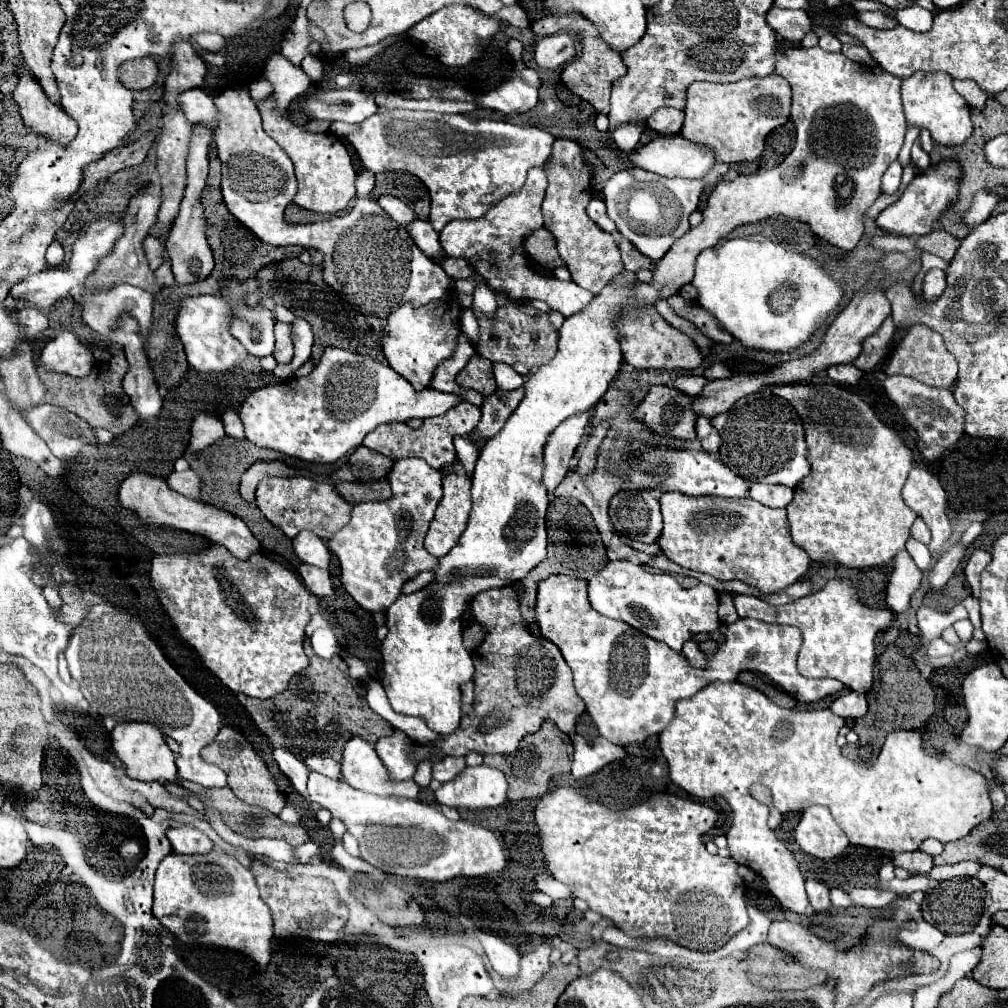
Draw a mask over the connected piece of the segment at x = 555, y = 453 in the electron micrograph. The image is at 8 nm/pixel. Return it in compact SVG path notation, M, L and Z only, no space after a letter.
M576 413L548 435L546 445L544 445L544 473L542 473L542 483L548 493L552 493L560 481L566 477L570 469L570 461L576 453L576 447L584 441L586 437L586 427L590 423L590 413Z

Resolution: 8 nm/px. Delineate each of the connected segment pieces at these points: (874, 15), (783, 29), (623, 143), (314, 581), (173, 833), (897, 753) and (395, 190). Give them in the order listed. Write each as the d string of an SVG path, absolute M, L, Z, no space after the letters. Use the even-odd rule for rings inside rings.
M866 11L866 13L860 13L858 15L862 19L864 25L870 25L870 27L876 27L876 29L892 29L898 25L896 19L890 19L890 17L884 17L880 11Z
M772 7L766 13L766 23L786 41L798 43L810 31L810 17L802 11Z
M640 121L640 123L622 123L614 129L614 141L616 145L622 149L622 151L630 151L636 147L642 131L646 129L646 121Z
M300 565L298 573L304 585L318 597L328 597L334 593L329 570L323 570L313 565Z
M190 825L168 829L168 839L174 851L182 855L206 855L214 849L214 843L202 831Z
M712 681L694 697L678 701L674 719L660 733L660 747L668 759L670 779L692 797L709 800L718 795L724 797L732 807L734 823L726 833L730 857L736 863L760 873L766 879L772 895L786 909L802 915L814 915L814 909L808 903L804 877L794 855L782 841L778 841L775 832L766 823L772 807L778 811L804 811L812 805L824 805L830 809L832 817L848 835L852 845L864 845L892 853L916 851L928 837L934 837L942 843L956 841L992 815L988 779L982 773L956 765L948 757L924 753L920 731L890 733L882 745L878 761L872 767L862 767L854 761L848 761L836 745L836 735L842 725L844 721L840 717L830 717L830 709L784 709L754 687L742 685L738 681Z
M378 173L378 183L372 189L370 197L378 199L380 195L394 195L404 203L412 203L418 197L430 197L428 189L424 187L424 183L420 179L416 179L410 173Z

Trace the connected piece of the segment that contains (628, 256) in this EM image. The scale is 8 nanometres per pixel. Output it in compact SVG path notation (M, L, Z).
M620 237L620 243L618 243L620 251L622 251L622 259L624 259L624 267L628 271L640 271L640 269L656 269L656 263L650 261L648 257L644 257L628 239Z

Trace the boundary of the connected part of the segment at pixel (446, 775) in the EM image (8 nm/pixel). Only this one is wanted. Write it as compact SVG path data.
M444 757L444 759L438 759L434 761L432 765L432 777L440 783L444 781L452 781L464 767L464 757Z

